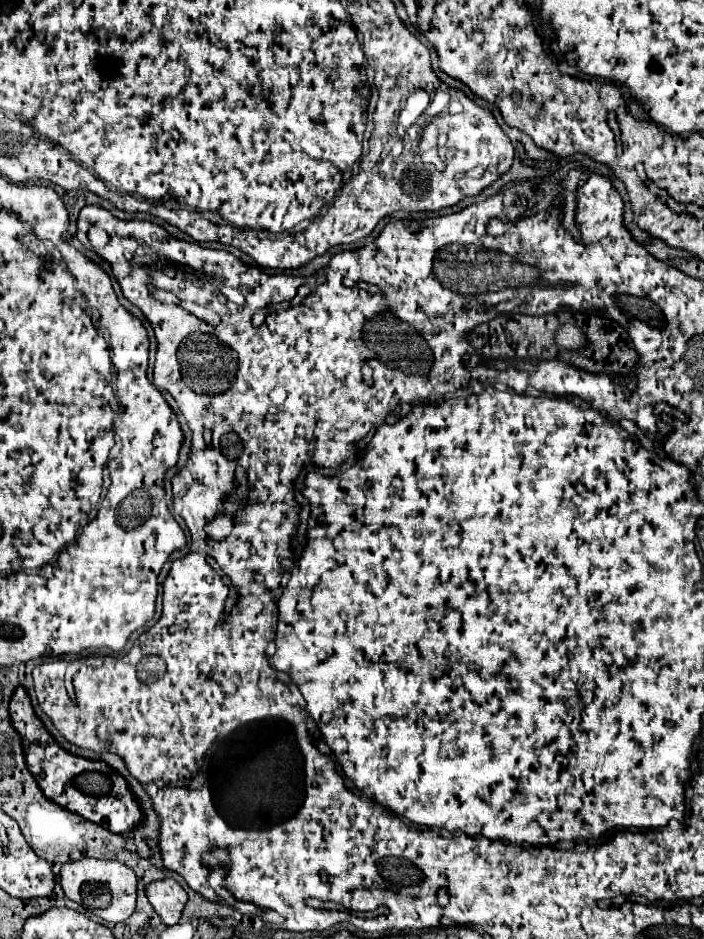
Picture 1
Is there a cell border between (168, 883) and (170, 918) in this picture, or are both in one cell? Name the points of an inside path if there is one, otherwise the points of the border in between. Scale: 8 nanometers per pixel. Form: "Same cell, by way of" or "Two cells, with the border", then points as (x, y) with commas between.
Same cell, by way of (160, 899)

